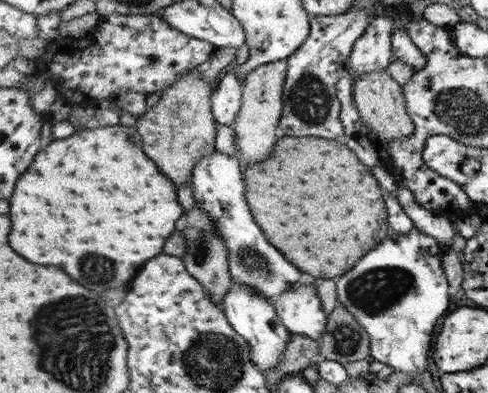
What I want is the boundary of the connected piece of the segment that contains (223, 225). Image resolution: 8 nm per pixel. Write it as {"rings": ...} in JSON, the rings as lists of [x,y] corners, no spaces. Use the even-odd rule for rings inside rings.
{"rings":[[[213,149],[213,152],[205,157],[205,161],[199,162],[197,169],[193,171],[193,185],[198,205],[204,208],[206,214],[216,223],[215,230],[220,231],[221,238],[227,244],[233,284],[253,287],[257,293],[273,302],[281,293],[301,284],[307,278],[291,262],[287,262],[277,248],[267,242],[261,228],[253,222],[245,196],[246,183],[237,158]]]}

